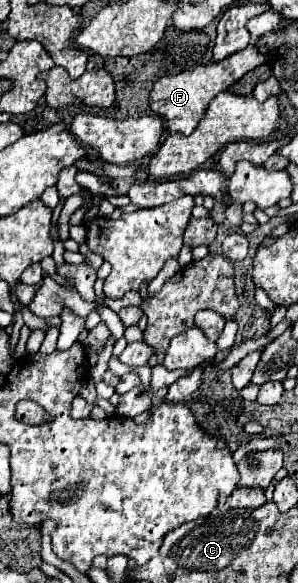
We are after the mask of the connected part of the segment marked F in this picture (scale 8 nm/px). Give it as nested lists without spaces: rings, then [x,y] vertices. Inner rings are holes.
[[[249,45],[245,51],[237,51],[237,53],[233,53],[231,57],[227,57],[227,59],[223,59],[219,63],[199,65],[193,71],[183,71],[179,75],[165,75],[165,77],[157,79],[155,85],[153,85],[151,109],[153,109],[153,113],[157,113],[159,117],[165,119],[167,133],[191,135],[195,131],[195,127],[199,125],[201,117],[205,115],[205,109],[207,109],[209,101],[217,93],[227,91],[233,83],[237,83],[251,69],[259,67],[265,59],[267,59],[267,55],[261,55],[255,49],[255,45]]]

